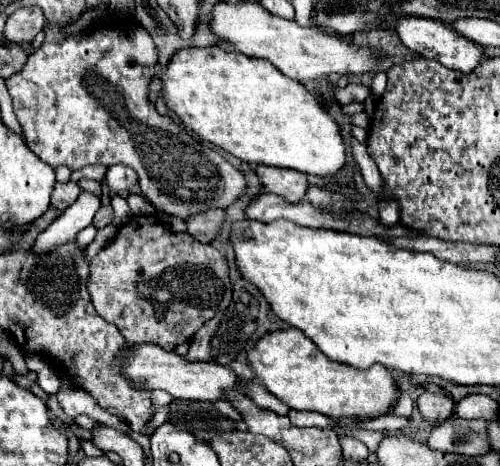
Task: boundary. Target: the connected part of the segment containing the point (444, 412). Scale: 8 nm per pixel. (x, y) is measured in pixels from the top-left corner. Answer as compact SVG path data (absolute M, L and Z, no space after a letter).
M424 392L418 398L418 410L428 424L440 424L450 418L450 414L454 410L454 400L448 394Z

